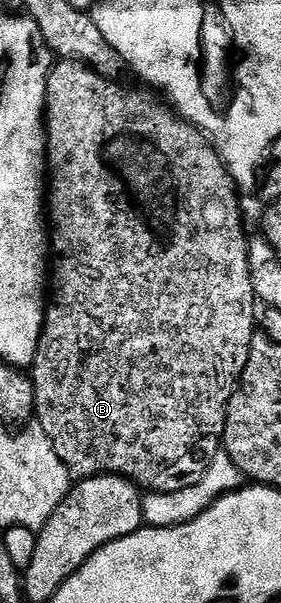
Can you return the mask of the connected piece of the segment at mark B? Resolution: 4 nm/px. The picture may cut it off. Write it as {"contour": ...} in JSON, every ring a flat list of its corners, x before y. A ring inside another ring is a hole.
{"contour":[[72,59,56,62,47,74,45,175,49,180,49,302,29,374,35,386,37,426,45,429,49,441,53,441,53,449,57,449,57,457,61,457,72,477,81,480,94,475,119,475,136,485,144,485,181,462,206,435,218,436,222,432,227,406,249,361,249,349,257,334,257,300,249,273,249,235,243,232,243,215,239,212,240,192,219,152,204,132,180,119,166,102,158,103,154,94,130,91,115,82,119,81,99,75]]}

